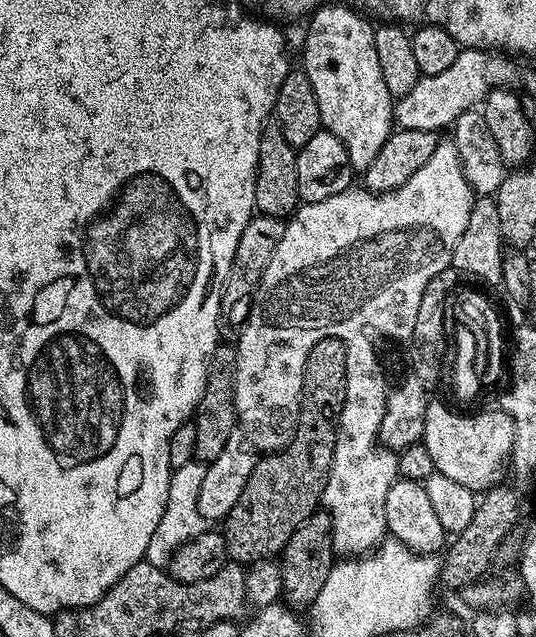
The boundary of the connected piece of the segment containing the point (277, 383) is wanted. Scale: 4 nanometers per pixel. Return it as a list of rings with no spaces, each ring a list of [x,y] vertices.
[[[445,138],[436,143],[433,154],[426,159],[425,166],[419,170],[404,185],[391,192],[370,194],[368,191],[348,190],[339,192],[323,202],[312,204],[300,203],[293,215],[286,221],[287,229],[277,242],[277,250],[273,250],[273,258],[269,258],[269,266],[265,266],[265,274],[255,292],[255,300],[251,303],[249,318],[244,322],[237,336],[237,366],[235,367],[235,414],[238,427],[249,438],[249,442],[260,453],[278,452],[281,447],[279,428],[290,429],[293,424],[293,414],[299,410],[299,395],[301,394],[301,378],[303,367],[309,358],[311,348],[322,340],[339,340],[343,344],[345,354],[345,390],[343,391],[343,406],[339,409],[337,421],[337,435],[331,450],[331,458],[327,470],[327,485],[323,491],[322,507],[331,515],[331,534],[335,538],[335,550],[339,554],[361,554],[372,549],[384,539],[387,532],[385,522],[385,494],[389,486],[399,476],[399,458],[392,449],[385,447],[379,441],[381,418],[387,409],[387,392],[383,388],[383,380],[379,377],[379,343],[382,340],[400,340],[406,342],[411,339],[413,326],[417,323],[417,310],[421,306],[421,294],[425,294],[425,286],[433,282],[438,272],[443,272],[450,265],[453,246],[457,246],[457,238],[461,238],[461,230],[465,230],[465,222],[469,222],[469,210],[473,203],[473,189],[465,180],[462,167],[459,164],[458,152],[452,141]]]

